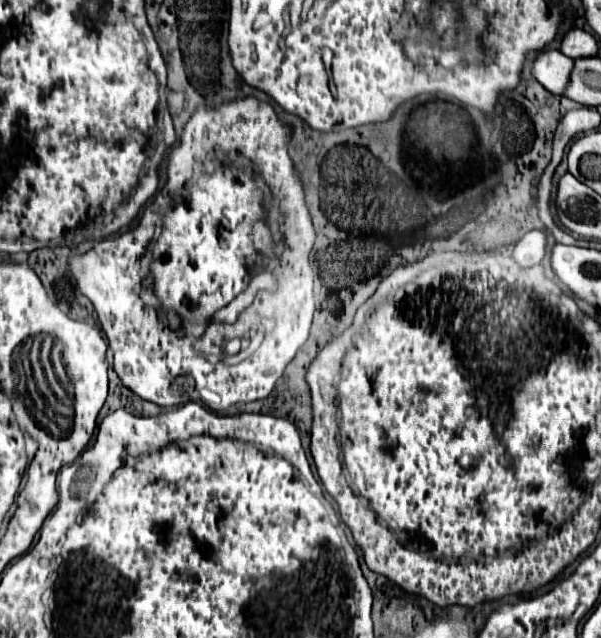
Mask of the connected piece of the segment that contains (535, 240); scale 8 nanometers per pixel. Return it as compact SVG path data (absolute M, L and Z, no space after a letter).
M529 231L519 243L515 243L511 251L511 259L519 267L531 267L541 263L545 255L545 233L543 231Z

